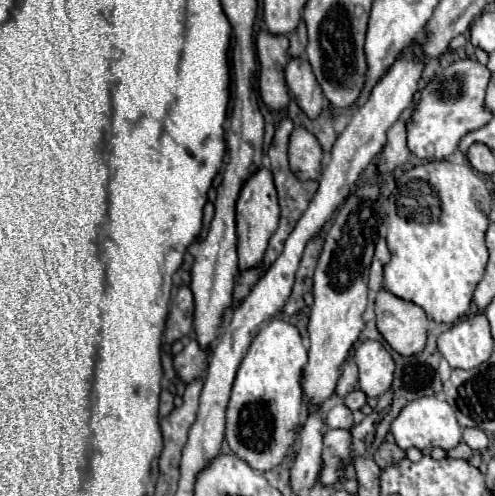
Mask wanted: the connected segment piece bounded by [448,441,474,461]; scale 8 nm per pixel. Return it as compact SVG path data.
M460 441L454 449L448 451L448 457L454 457L454 459L466 459L466 461L468 461L468 459L472 457L472 453L474 453L474 451L472 451L464 441Z

